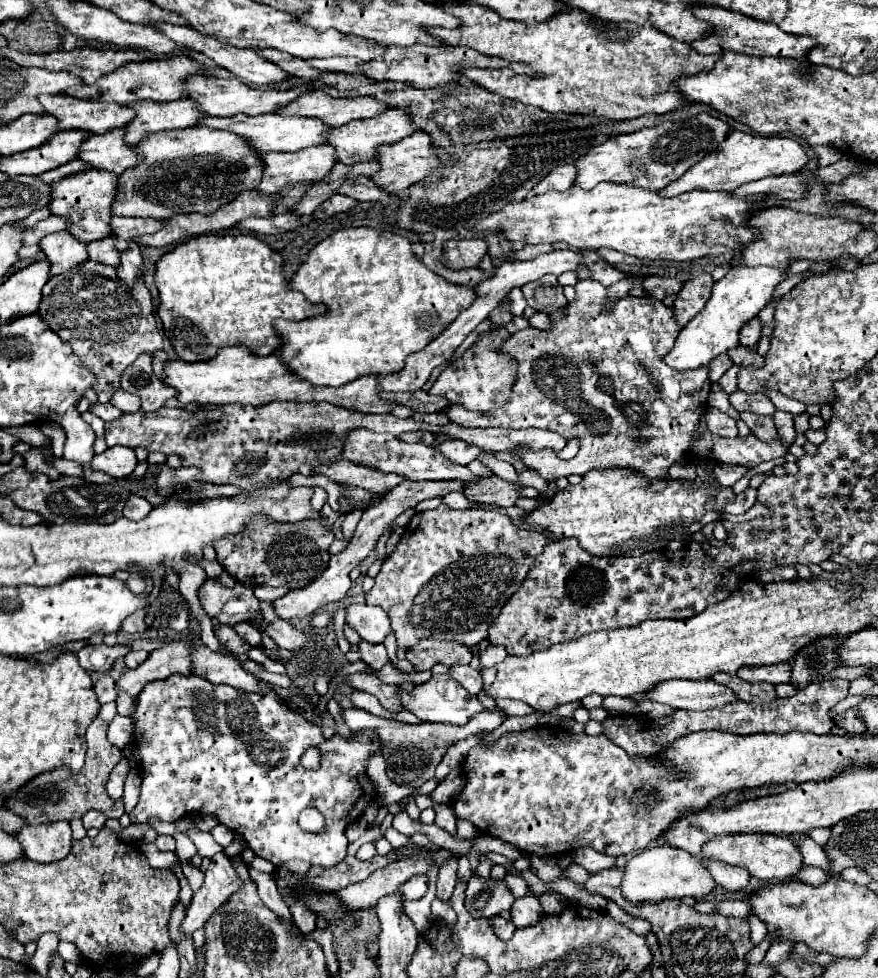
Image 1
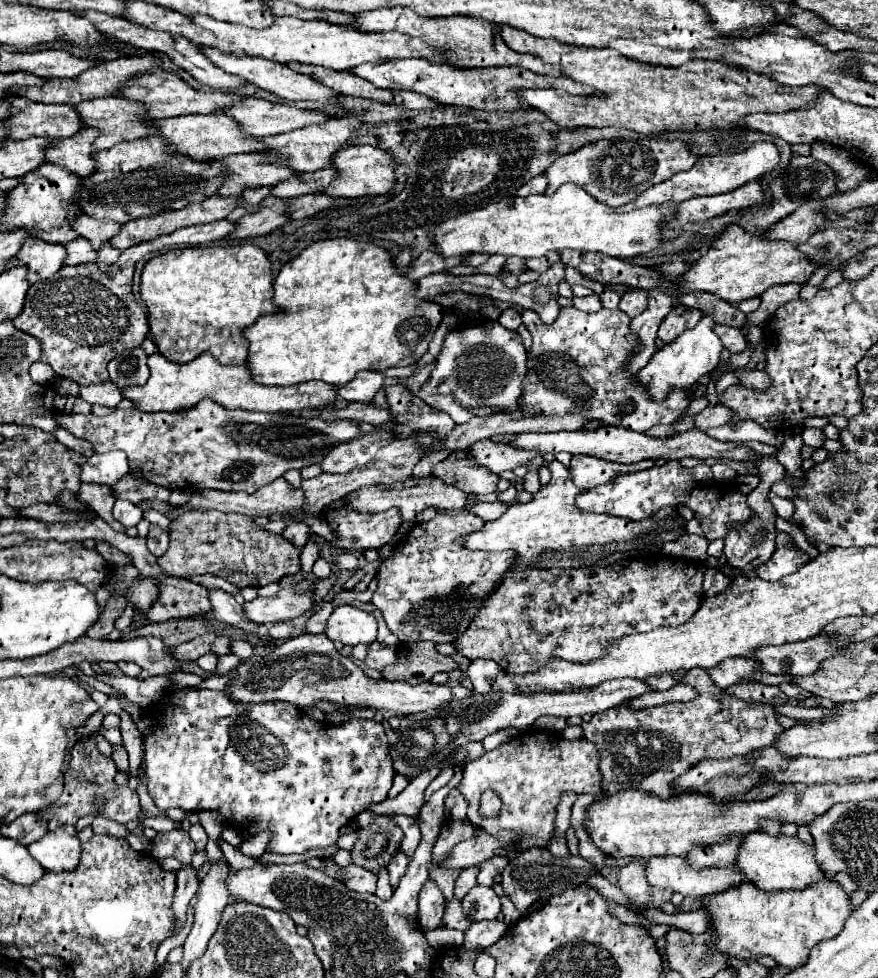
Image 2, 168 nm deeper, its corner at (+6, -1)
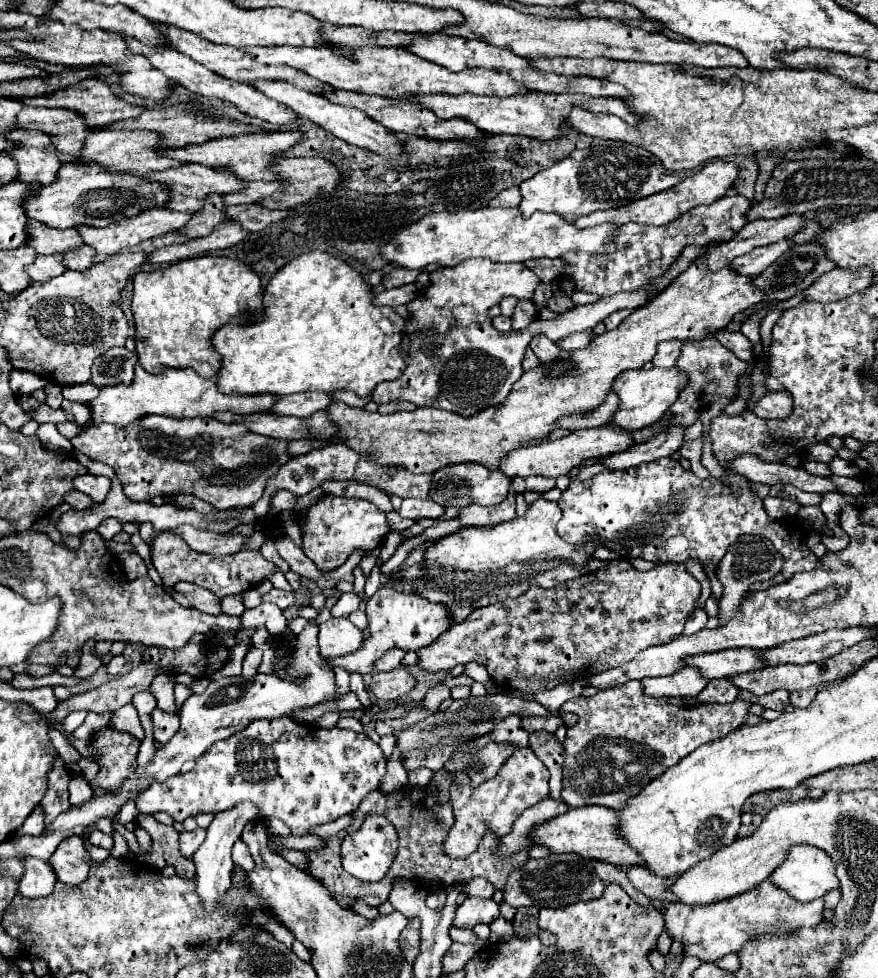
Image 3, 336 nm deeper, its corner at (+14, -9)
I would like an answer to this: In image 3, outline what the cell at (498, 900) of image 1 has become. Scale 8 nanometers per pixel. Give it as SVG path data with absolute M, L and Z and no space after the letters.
M466 897L466 901L458 907L454 925L472 929L478 923L492 923L500 915L498 903L492 899L480 899L480 897Z

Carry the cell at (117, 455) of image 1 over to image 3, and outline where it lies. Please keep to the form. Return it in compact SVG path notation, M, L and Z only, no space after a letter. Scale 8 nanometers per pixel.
M78 475L74 477L74 487L86 495L90 495L96 503L102 503L106 493L110 491L110 479L104 475Z

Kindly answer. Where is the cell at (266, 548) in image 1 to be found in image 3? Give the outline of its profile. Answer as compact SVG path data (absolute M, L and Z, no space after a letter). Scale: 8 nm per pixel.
M162 531L154 537L152 563L154 563L156 571L160 573L164 585L174 587L180 581L188 581L188 583L196 583L196 585L216 593L218 597L238 595L248 589L254 589L260 585L260 581L268 579L276 571L280 571L272 561L264 559L260 551L240 551L236 555L204 555L200 551L190 549L188 543L174 531Z

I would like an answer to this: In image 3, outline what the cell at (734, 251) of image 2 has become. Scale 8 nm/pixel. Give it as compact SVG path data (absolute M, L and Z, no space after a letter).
M698 257L696 261L692 261L688 265L688 269L684 273L680 273L674 279L672 287L666 287L664 293L660 291L660 295L656 295L644 307L638 307L628 319L624 319L624 323L620 323L620 327L598 335L584 349L570 351L570 355L572 355L570 361L576 363L576 371L570 371L568 379L560 379L560 383L544 383L544 375L540 375L540 371L536 371L536 369L526 371L524 379L520 379L520 383L516 383L516 387L512 387L508 399L504 399L502 405L488 407L488 409L480 411L480 415L472 415L472 417L454 415L450 411L436 409L436 407L420 407L410 413L402 411L402 413L382 415L378 411L370 413L366 409L350 407L342 401L332 403L332 407L328 407L328 413L330 413L330 419L334 423L338 423L338 427L340 427L338 433L346 437L344 443L348 447L352 447L354 451L360 451L360 455L372 455L380 465L400 465L414 473L434 473L434 471L438 471L446 465L452 465L452 463L476 461L476 463L484 463L490 469L498 469L496 463L500 461L500 455L506 455L510 449L522 447L524 441L544 439L554 429L554 421L560 415L586 413L586 411L592 411L594 407L598 407L600 399L604 399L604 393L608 393L608 389L612 387L616 375L624 373L626 369L642 369L646 361L652 361L652 357L656 353L656 345L660 341L704 339L710 333L724 329L736 313L746 311L748 307L764 301L766 299L764 295L766 293L754 285L754 279L750 275L736 275L736 271L730 265L724 265L718 271L710 271L704 265L704 259Z

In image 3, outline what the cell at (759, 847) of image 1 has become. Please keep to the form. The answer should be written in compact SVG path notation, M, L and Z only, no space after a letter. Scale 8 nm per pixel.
M792 845L786 851L784 861L770 875L770 881L772 881L772 885L786 891L792 899L796 899L800 903L814 901L814 899L822 897L826 891L838 887L838 879L834 875L834 865L832 865L830 857L822 849L812 847L812 845Z

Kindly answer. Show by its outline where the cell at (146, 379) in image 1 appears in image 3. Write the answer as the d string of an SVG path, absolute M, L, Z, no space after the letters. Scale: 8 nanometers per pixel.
M116 347L106 351L92 365L92 383L98 387L106 385L128 385L134 379L134 365L138 357L126 347Z

